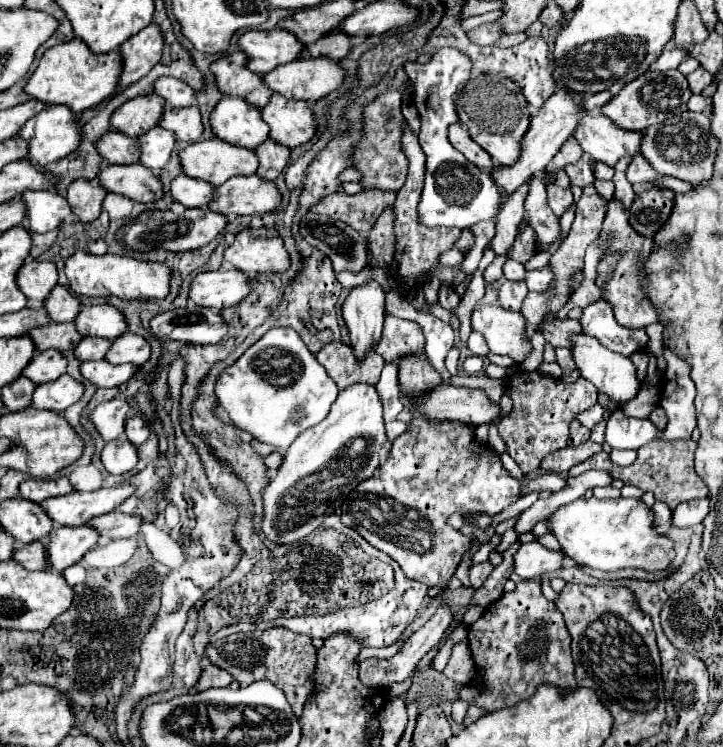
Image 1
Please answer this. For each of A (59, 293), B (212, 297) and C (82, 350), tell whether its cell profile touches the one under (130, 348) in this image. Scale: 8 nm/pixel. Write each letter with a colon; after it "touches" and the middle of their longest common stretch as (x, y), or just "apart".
A: apart
B: apart
C: touches (108, 349)

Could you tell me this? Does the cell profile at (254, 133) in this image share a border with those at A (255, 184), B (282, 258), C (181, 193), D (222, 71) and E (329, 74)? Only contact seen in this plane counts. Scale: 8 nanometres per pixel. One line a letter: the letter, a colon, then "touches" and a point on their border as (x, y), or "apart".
A: apart
B: apart
C: apart
D: touches (245, 100)
E: apart

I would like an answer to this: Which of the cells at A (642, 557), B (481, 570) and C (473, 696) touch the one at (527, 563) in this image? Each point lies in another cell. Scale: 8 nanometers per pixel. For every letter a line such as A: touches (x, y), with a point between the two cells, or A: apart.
A: touches (562, 553)
B: apart
C: touches (531, 579)

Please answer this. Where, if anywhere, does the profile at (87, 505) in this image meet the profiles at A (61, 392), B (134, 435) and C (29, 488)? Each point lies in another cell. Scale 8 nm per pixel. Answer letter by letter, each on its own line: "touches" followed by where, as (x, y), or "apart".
A: apart
B: apart
C: touches (57, 496)

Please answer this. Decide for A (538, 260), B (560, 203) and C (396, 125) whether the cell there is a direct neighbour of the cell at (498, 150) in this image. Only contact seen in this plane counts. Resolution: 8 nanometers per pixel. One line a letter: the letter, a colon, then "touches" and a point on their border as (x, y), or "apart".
A: apart
B: apart
C: apart

